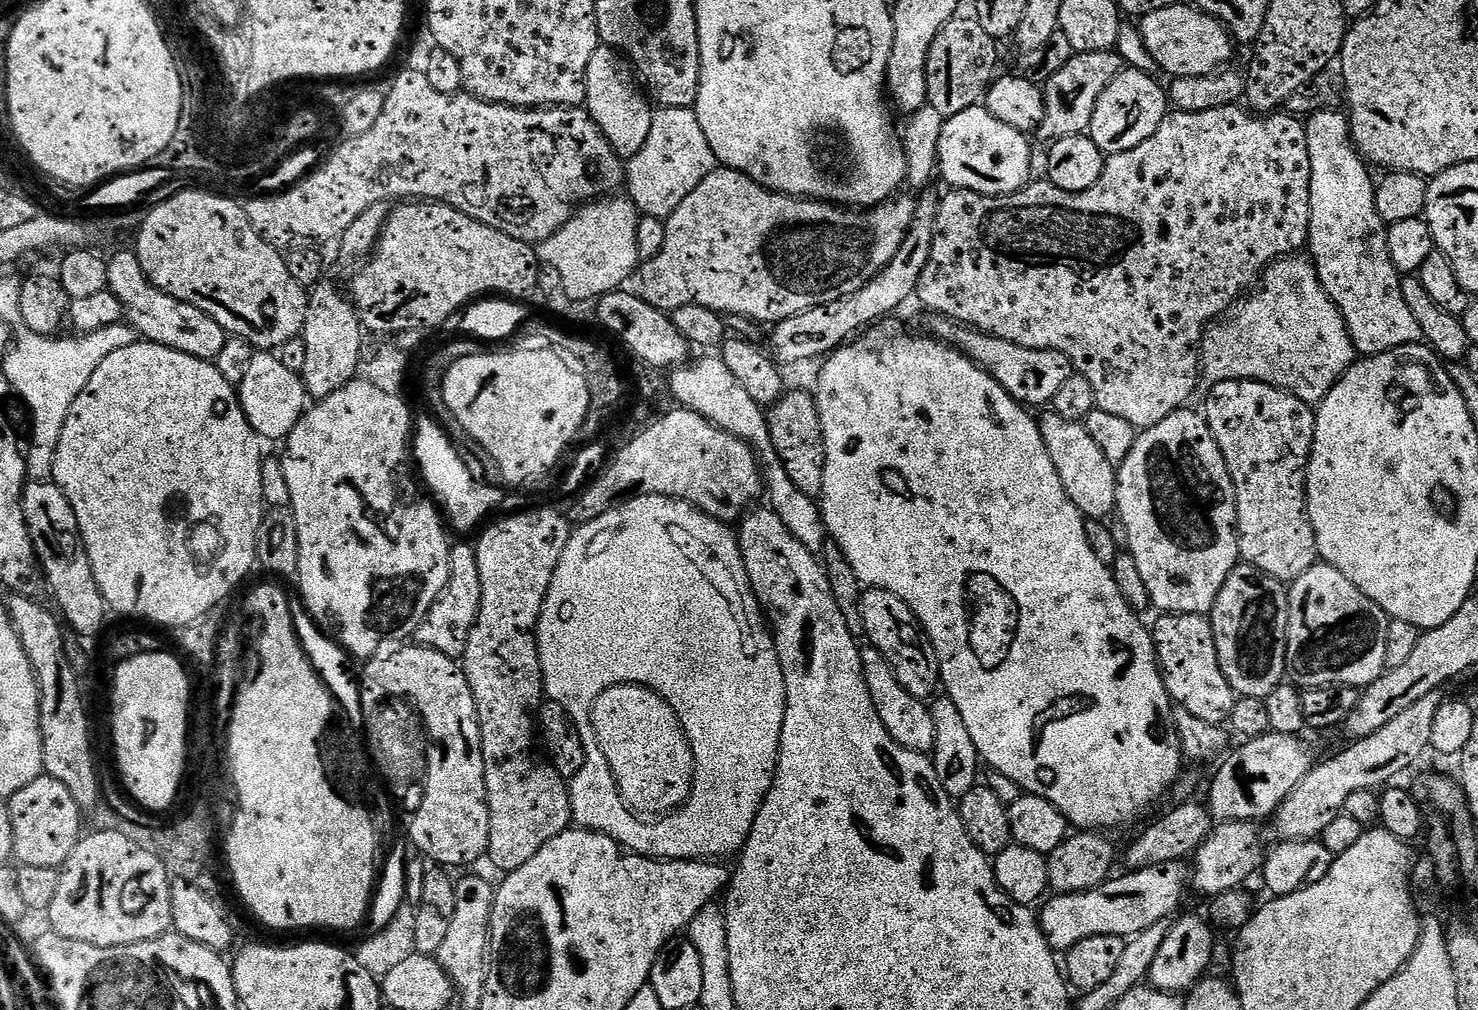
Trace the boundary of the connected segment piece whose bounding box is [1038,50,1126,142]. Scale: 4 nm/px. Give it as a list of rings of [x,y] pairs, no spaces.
[[[1109,50],[1106,52],[1078,52],[1069,55],[1066,64],[1057,73],[1047,77],[1046,82],[1048,84],[1046,83],[1044,88],[1044,96],[1047,102],[1046,118],[1038,130],[1038,136],[1048,140],[1047,142],[1055,142],[1067,136],[1087,133],[1091,129],[1098,98],[1106,90],[1106,86],[1110,86],[1110,82],[1125,71],[1125,57],[1120,57],[1118,53],[1119,51]]]

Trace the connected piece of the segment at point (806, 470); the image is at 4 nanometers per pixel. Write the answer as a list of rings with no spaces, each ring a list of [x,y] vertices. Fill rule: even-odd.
[[[791,392],[767,409],[768,429],[790,482],[794,482],[802,494],[816,498],[824,491],[824,427],[820,421],[820,405],[812,392]]]

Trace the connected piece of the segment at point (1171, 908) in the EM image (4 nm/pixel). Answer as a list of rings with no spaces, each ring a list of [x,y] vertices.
[[[1159,867],[1141,868],[1129,871],[1129,876],[1109,879],[1088,892],[1053,895],[1044,913],[1041,911],[1038,916],[1052,949],[1067,953],[1069,948],[1091,936],[1133,938],[1167,921],[1180,904],[1182,886],[1172,875],[1160,873]]]

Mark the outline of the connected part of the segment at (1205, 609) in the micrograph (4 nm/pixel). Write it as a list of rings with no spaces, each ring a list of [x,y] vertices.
[[[1181,410],[1179,412],[1175,412],[1174,414],[1170,414],[1167,416],[1165,420],[1162,422],[1158,422],[1158,426],[1154,426],[1153,428],[1146,428],[1143,429],[1137,435],[1136,441],[1135,441],[1135,451],[1137,453],[1140,452],[1156,452],[1156,457],[1153,458],[1152,460],[1152,465],[1149,466],[1148,468],[1148,480],[1128,480],[1119,485],[1116,490],[1116,512],[1118,513],[1118,517],[1120,516],[1120,520],[1124,524],[1128,524],[1132,520],[1132,508],[1136,508],[1137,516],[1136,516],[1136,524],[1138,527],[1140,527],[1140,536],[1144,540],[1136,540],[1132,544],[1132,548],[1130,548],[1130,555],[1134,558],[1134,562],[1138,566],[1138,574],[1142,574],[1142,582],[1146,582],[1146,590],[1148,591],[1148,599],[1150,601],[1151,607],[1154,609],[1156,608],[1161,608],[1159,611],[1164,614],[1175,614],[1178,616],[1202,616],[1208,613],[1211,613],[1213,609],[1215,609],[1216,606],[1216,599],[1218,598],[1218,594],[1223,590],[1224,584],[1228,580],[1228,575],[1232,573],[1233,570],[1236,569],[1236,567],[1241,563],[1242,557],[1240,555],[1240,542],[1241,542],[1241,537],[1238,535],[1238,528],[1236,532],[1236,524],[1238,525],[1238,513],[1236,511],[1236,487],[1234,486],[1234,482],[1232,481],[1232,476],[1231,474],[1228,473],[1228,467],[1226,466],[1226,462],[1224,461],[1224,455],[1222,454],[1222,450],[1218,446],[1218,442],[1214,438],[1214,434],[1210,430],[1210,426],[1208,425],[1207,419],[1203,415],[1200,416],[1196,412],[1188,412],[1189,410]]]

